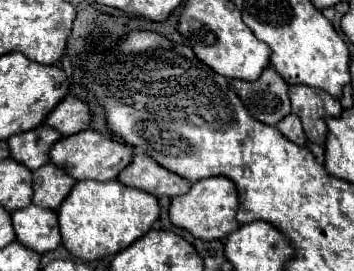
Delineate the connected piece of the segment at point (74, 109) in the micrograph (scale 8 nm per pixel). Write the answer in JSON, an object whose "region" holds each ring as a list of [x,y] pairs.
{"region":[[[70,95],[54,107],[54,111],[46,119],[46,125],[58,129],[62,135],[74,135],[88,129],[90,121],[92,121],[90,105]]]}

